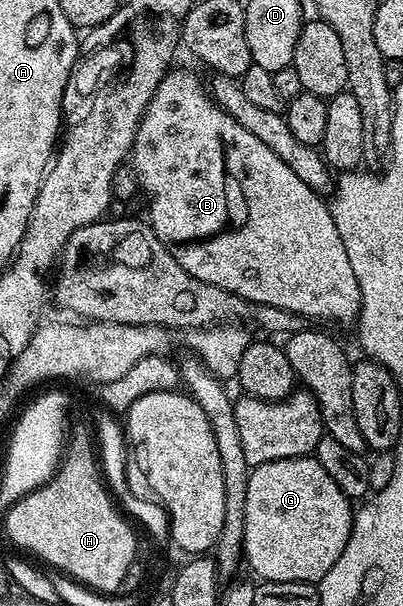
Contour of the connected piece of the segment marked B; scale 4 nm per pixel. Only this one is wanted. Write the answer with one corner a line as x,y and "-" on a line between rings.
177,68
167,70
164,80
156,88
138,125
132,151
132,169
138,175
141,193
143,195
146,193
150,197
150,215
148,215
150,226
156,232
158,239
172,252
172,256
176,256
180,268
196,276
196,280
216,284
216,288
224,288
236,296
247,298
250,302
300,313
309,320
319,318
322,322
353,323
357,319
358,312
362,308
360,284
356,284
356,272
352,272
348,252
344,252
344,240
340,240
340,232
336,232
336,224
330,215
327,199
319,191
308,188
308,184
304,184
304,180
300,180
300,176
296,176
296,172
292,172
292,168
288,168
288,164
284,164
284,160
280,160
280,156
276,156
276,152
272,152
272,148
268,148
264,140
252,136
248,128
244,128
232,115
224,112
224,108
220,108
210,97
204,82
201,82
192,71
177,70

